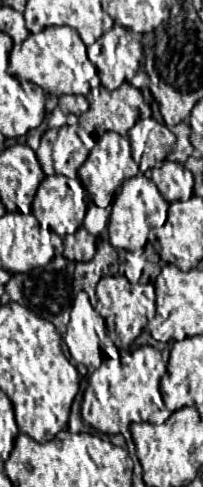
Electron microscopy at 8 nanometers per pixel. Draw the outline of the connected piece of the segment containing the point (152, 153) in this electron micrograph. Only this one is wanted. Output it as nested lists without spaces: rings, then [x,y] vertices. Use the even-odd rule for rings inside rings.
[[[158,124],[148,136],[146,150],[140,160],[140,170],[146,172],[146,170],[162,164],[166,160],[166,156],[172,152],[174,144],[176,144],[176,136],[164,124]]]

